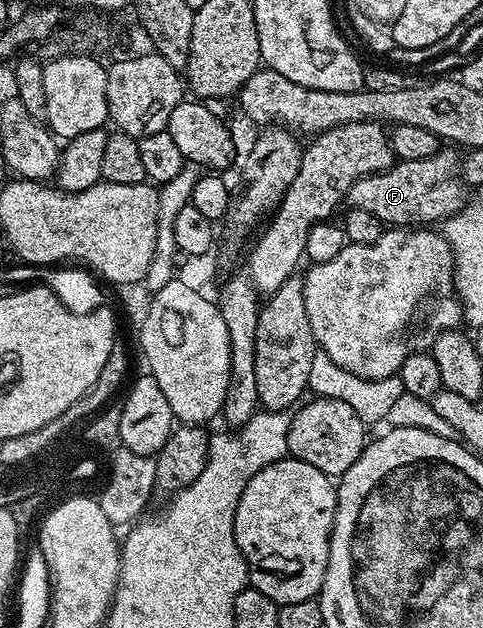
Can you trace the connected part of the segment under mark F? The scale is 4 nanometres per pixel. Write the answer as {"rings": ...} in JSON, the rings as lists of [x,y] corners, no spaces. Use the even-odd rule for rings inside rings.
{"rings":[[[441,148],[425,160],[396,161],[379,174],[359,178],[349,188],[346,201],[350,209],[370,212],[391,228],[427,228],[453,217],[465,201],[461,177],[461,154],[455,148]],[[451,149],[451,150],[447,150]],[[351,202],[351,203],[350,203]]]}

